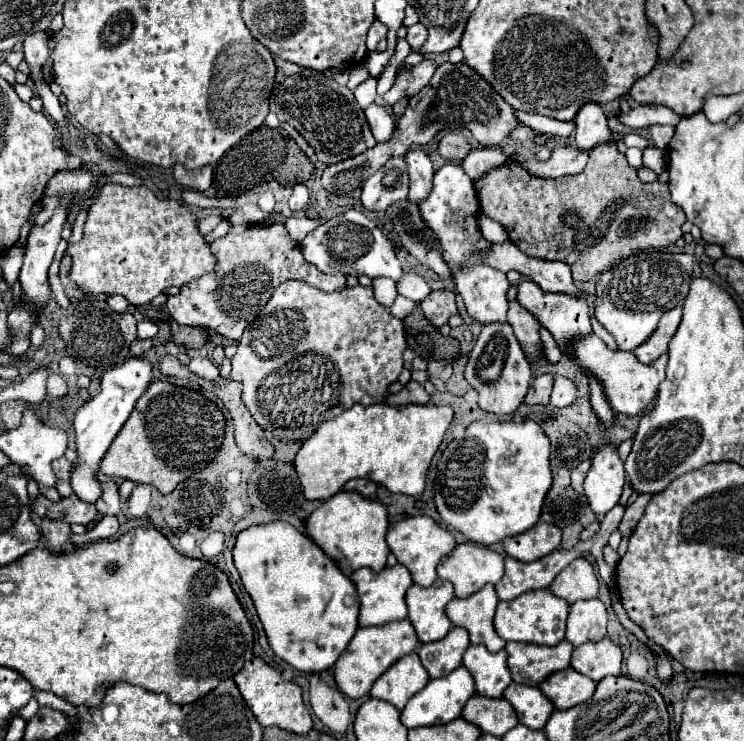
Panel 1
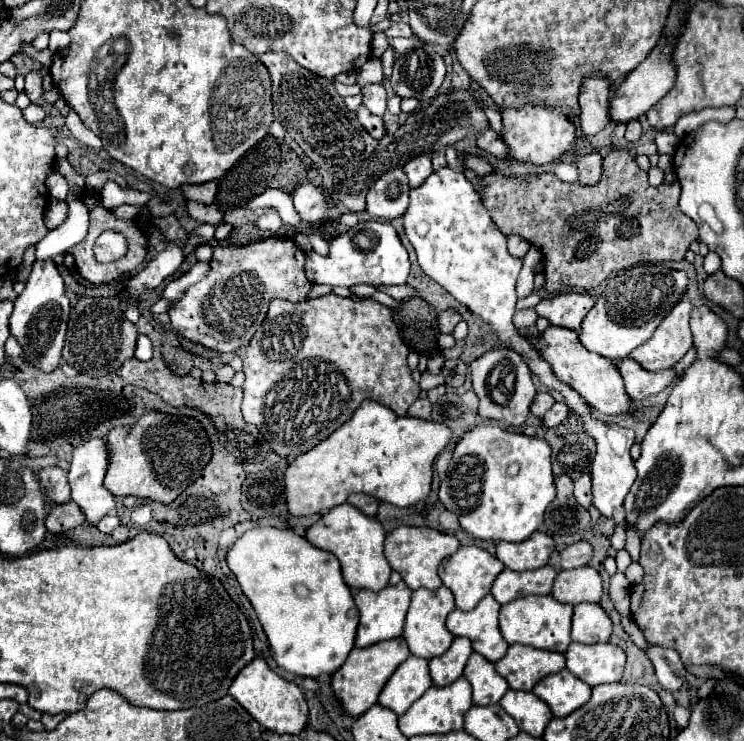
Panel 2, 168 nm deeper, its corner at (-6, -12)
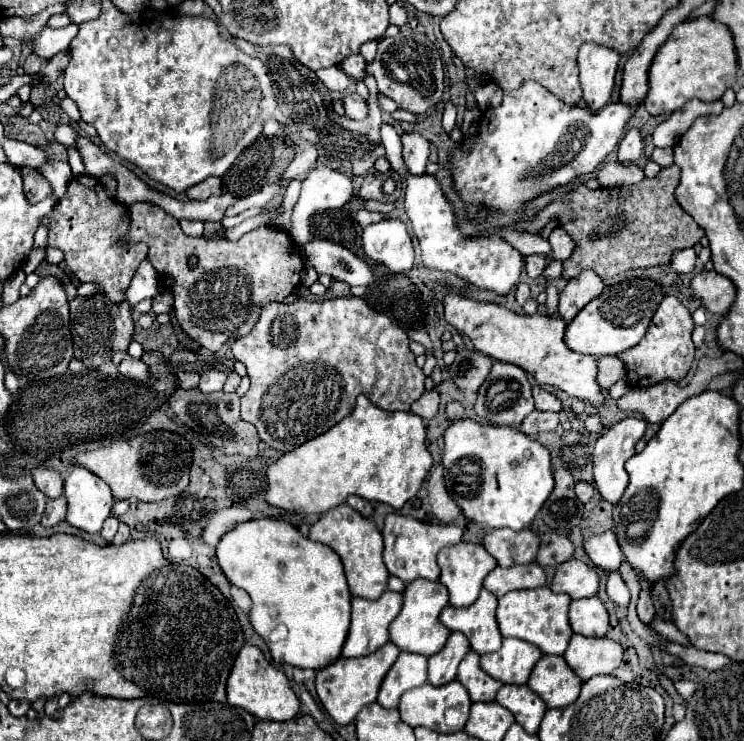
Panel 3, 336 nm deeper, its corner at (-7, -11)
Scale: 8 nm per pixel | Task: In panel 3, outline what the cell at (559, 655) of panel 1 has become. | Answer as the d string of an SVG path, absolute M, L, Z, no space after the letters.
M503 639L499 651L481 655L481 667L503 683L525 685L533 665L541 659L541 655L543 653L533 643L523 639Z

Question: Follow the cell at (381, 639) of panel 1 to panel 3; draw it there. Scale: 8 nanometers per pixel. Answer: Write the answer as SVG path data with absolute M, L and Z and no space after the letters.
M385 643L379 651L375 651L371 655L355 657L355 659L341 657L335 663L327 665L325 669L317 671L317 677L315 677L317 695L319 695L321 703L323 703L323 707L329 711L329 715L339 725L351 723L357 717L361 707L377 701L377 691L381 687L381 681L387 675L387 671L391 669L391 665L395 663L397 655L399 655L399 649L393 643Z

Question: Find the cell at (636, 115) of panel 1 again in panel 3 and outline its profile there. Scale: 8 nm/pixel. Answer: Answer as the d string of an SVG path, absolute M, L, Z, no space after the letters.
M629 129L617 149L619 163L635 163L639 161L641 155L643 155L643 141L639 135L639 129Z

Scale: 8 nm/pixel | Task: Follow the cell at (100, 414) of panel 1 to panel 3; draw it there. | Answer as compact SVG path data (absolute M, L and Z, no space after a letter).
M73 467L63 489L67 497L67 523L87 533L99 533L115 501L107 483L83 467Z

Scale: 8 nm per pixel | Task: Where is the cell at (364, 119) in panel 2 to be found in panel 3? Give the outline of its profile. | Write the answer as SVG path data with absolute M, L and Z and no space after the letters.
M343 93L343 107L345 107L345 115L351 119L367 117L367 103L357 93Z

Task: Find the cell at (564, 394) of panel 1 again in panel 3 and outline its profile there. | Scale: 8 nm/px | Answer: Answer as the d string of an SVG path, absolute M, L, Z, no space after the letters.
M531 411L525 421L521 423L521 431L529 437L543 433L543 431L553 431L559 425L559 413L551 413L551 411Z

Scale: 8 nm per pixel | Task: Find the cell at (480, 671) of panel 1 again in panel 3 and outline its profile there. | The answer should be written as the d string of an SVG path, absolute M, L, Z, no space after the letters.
M475 651L467 653L467 657L459 665L459 669L461 669L461 685L469 691L469 697L473 703L495 699L495 695L503 683L493 679L479 667L479 655Z

